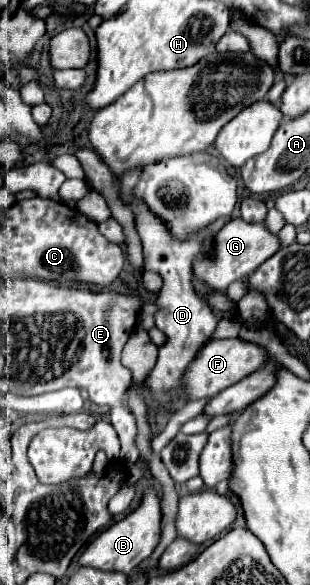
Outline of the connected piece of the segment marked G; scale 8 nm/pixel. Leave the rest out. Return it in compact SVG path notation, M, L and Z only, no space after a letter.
M233 219L215 235L215 255L213 259L197 257L193 269L195 277L201 279L207 287L225 291L233 281L251 275L261 263L273 257L281 249L281 239L273 235L263 223L245 223L241 219Z

